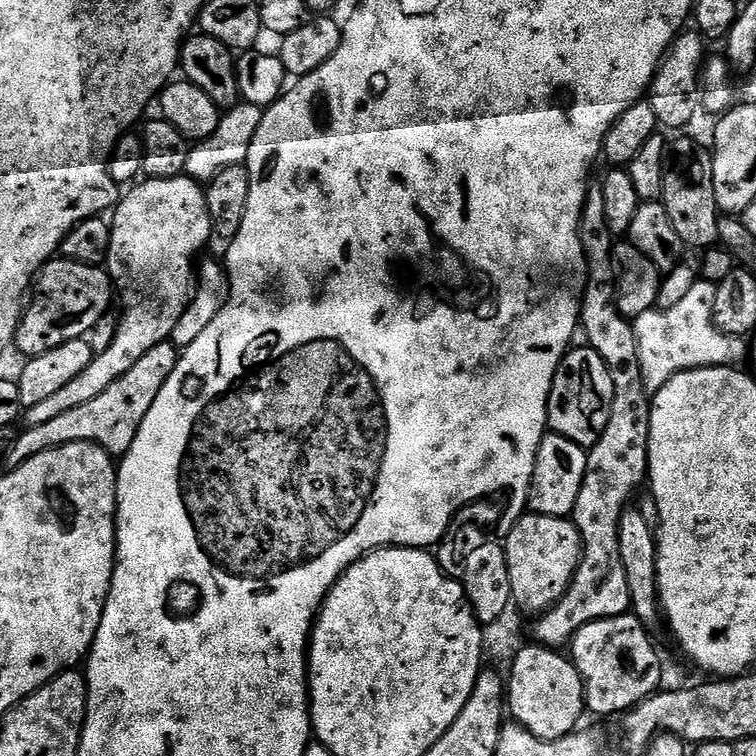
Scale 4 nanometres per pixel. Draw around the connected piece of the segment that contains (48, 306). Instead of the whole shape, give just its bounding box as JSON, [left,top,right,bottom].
[14,258,114,358]

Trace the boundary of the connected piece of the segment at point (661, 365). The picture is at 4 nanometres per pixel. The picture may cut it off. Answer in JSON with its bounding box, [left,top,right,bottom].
[631,282,748,394]

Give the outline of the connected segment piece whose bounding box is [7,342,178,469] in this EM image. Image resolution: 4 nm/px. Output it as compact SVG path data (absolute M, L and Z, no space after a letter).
M155 344L146 350L146 354L142 354L142 358L138 358L131 370L126 370L126 374L114 382L114 386L106 390L106 394L98 394L98 398L85 402L83 406L66 410L66 414L53 418L43 426L24 428L8 452L7 467L14 469L22 466L30 458L64 444L97 444L113 458L124 457L130 450L130 442L134 442L134 434L138 434L138 426L142 426L142 418L150 414L150 406L154 406L154 398L158 398L158 390L166 386L166 378L170 378L177 359L178 349L175 344Z

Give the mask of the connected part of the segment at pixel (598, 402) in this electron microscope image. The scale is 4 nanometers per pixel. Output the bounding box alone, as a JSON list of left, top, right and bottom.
[548,346,614,448]

